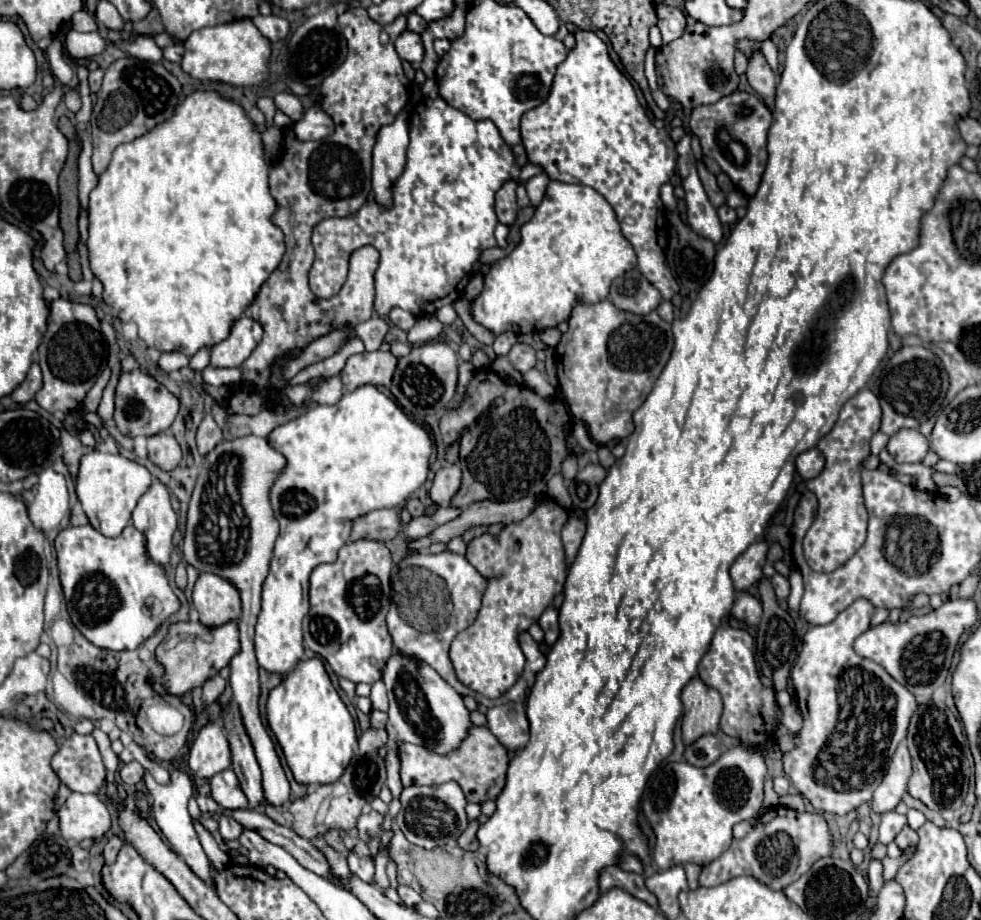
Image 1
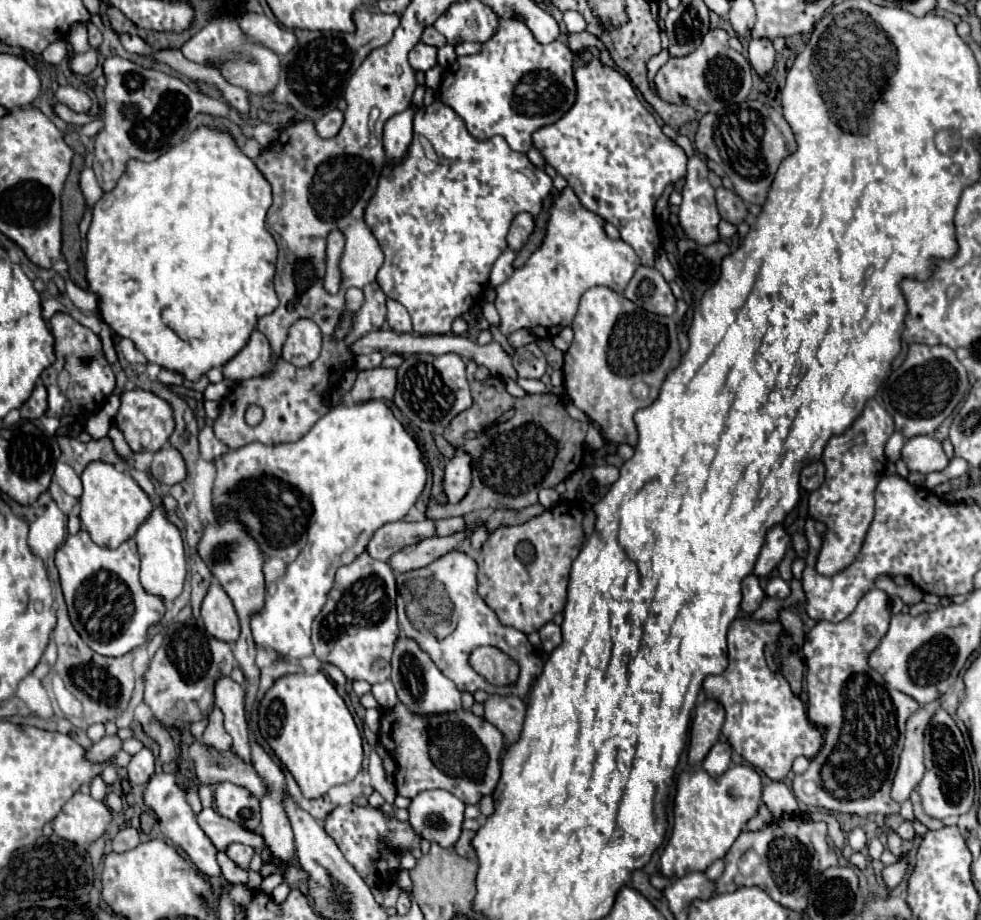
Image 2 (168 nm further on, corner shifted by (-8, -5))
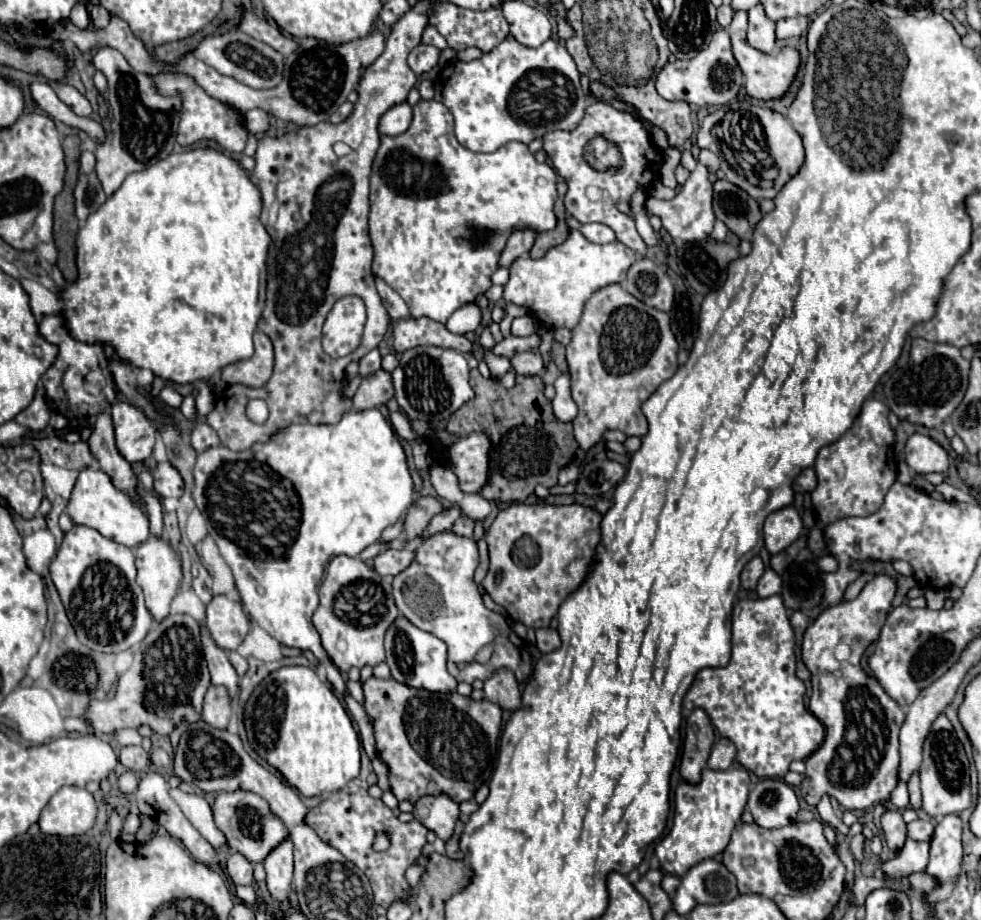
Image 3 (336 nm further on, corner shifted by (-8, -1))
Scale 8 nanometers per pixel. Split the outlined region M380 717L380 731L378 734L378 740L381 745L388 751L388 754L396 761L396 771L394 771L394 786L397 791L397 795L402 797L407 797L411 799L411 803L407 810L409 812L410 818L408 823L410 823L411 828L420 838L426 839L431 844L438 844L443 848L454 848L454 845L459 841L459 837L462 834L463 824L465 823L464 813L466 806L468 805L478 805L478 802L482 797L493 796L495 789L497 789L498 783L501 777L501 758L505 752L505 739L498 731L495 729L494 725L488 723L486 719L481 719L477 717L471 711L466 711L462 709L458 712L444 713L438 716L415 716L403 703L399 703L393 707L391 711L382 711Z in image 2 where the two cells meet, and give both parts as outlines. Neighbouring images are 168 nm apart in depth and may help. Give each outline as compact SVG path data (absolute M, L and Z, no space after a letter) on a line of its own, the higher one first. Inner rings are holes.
M399 702L391 711L381 713L378 740L396 761L393 784L397 795L412 799L422 791L445 789L462 799L467 806L478 805L482 797L493 796L500 782L501 758L506 746L502 733L486 719L464 709L438 716L420 717L410 713L404 704Z
M445 789L422 791L416 795L416 798L411 799L407 808L410 815L408 823L420 838L426 839L431 844L438 844L443 848L454 848L462 834L466 806L462 799Z

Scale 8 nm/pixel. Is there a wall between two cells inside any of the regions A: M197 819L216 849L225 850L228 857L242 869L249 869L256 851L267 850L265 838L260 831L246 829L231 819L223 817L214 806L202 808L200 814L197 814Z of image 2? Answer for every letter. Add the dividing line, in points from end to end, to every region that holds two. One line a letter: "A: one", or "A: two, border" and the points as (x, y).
A: two, border (225, 850), (234, 841), (249, 844), (256, 850)

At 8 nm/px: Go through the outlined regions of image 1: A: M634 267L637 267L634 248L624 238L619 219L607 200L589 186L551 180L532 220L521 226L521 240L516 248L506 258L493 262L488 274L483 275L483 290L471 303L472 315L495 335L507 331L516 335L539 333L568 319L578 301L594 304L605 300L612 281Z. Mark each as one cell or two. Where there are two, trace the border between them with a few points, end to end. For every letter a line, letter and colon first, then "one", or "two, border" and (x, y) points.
A: one

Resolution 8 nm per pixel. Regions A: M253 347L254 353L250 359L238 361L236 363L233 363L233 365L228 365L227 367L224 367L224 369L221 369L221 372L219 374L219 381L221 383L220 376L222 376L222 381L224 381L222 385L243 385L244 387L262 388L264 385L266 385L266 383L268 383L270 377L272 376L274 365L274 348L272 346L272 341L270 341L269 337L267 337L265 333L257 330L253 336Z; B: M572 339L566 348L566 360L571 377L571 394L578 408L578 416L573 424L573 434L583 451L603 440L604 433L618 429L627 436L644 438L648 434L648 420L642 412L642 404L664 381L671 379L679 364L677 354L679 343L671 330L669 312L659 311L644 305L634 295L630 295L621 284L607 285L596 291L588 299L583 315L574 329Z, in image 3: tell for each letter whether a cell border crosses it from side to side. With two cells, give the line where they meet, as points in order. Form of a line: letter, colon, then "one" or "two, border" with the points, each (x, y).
A: one
B: one

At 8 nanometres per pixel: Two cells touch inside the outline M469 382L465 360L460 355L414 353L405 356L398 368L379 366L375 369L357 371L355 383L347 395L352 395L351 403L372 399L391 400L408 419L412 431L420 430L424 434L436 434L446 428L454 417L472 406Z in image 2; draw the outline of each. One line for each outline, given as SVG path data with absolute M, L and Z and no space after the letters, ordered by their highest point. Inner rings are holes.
M456 353L409 354L397 368L397 388L392 401L408 419L412 431L436 434L446 428L454 417L472 406L469 382L465 360Z
M379 366L375 369L357 371L355 383L347 395L352 395L351 403L372 399L392 401L396 388L397 368Z

